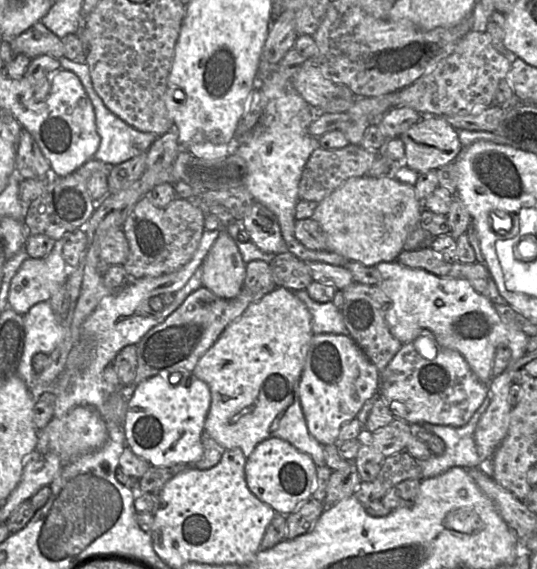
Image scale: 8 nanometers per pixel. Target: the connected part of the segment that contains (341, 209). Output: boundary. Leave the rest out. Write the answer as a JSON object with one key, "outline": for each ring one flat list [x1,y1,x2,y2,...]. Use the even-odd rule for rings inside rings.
{"outline":[[361,176,348,179,316,207,311,219,319,223,324,231,328,251,342,255,348,261,356,261,365,266,376,266,380,262,396,261,403,251,405,241,418,225,422,212,422,202,415,196,414,186,402,183,389,176]]}

